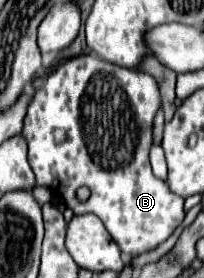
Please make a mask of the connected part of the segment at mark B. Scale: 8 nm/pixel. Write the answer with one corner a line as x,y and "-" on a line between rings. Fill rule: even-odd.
82,54
60,64
34,92
22,130
22,136
28,140
28,162
36,176
36,186
48,186
58,192
66,200
66,206
74,210
74,214
96,214
104,222
112,240
118,244
120,252
132,258
146,250
154,250
168,240
182,224
186,214
184,198
174,196
168,184
158,180
150,170
148,152
152,146
152,126
158,108
160,92
156,80
150,74
110,64
94,54
-
56,128
68,134
60,144
54,140
-
80,186
90,188
92,194
88,202
76,200
76,190

